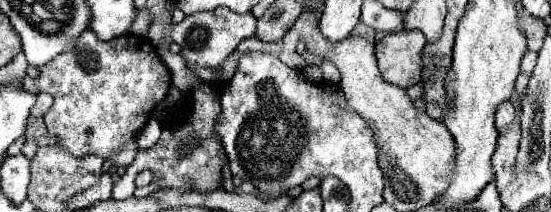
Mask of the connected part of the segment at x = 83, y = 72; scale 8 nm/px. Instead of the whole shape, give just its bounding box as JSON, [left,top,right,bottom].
[34,30,170,158]

